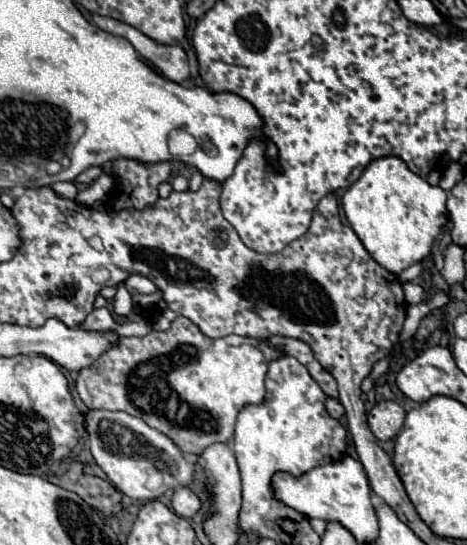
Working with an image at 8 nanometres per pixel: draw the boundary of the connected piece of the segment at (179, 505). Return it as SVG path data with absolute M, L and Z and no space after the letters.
M180 487L174 491L174 497L172 497L172 507L174 507L174 513L184 517L184 519L192 519L200 507L202 507L202 501L198 499L196 493L192 493L188 487Z

